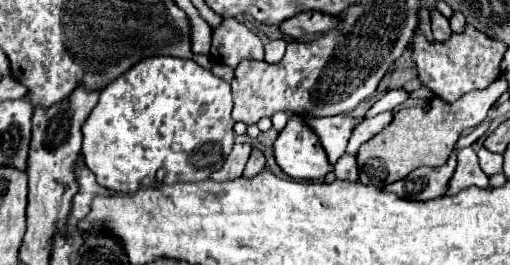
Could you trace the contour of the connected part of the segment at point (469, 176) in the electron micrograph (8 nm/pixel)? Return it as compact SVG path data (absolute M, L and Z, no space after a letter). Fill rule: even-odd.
M464 147L464 149L458 149L456 157L458 157L458 167L456 167L456 173L454 173L454 177L448 185L446 195L456 195L456 193L460 193L468 187L486 189L488 187L488 177L482 173L482 169L478 165L476 151L472 147Z

